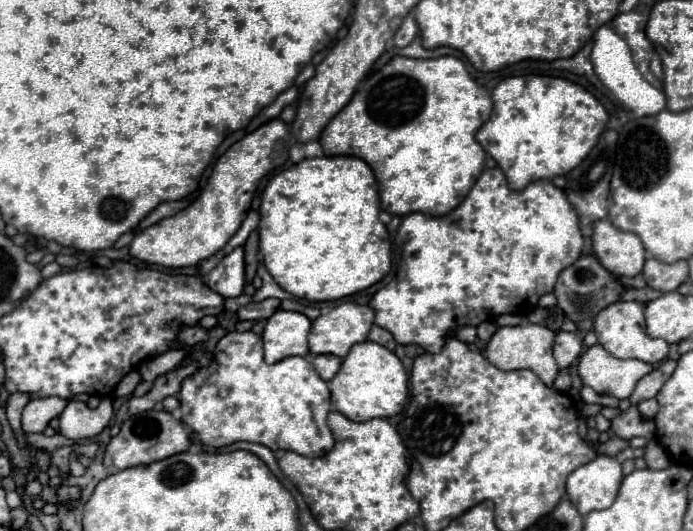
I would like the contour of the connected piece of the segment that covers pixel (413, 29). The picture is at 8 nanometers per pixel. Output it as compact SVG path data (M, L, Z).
M408 14L408 16L404 18L404 22L402 22L402 26L398 28L396 36L394 36L394 44L400 46L400 48L402 48L402 46L408 46L408 44L414 40L416 34L418 34L418 24L416 24L414 16Z

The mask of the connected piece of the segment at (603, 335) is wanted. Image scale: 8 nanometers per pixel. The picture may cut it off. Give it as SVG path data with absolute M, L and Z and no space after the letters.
M614 302L608 308L604 308L594 318L594 332L598 336L598 342L616 358L638 358L648 364L660 364L668 356L668 342L666 340L654 340L646 334L644 324L644 306L638 302Z

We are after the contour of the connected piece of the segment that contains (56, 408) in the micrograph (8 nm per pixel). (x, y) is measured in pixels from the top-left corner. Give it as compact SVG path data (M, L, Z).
M58 396L34 398L26 404L22 412L22 430L24 432L42 432L52 418L58 418L70 400Z

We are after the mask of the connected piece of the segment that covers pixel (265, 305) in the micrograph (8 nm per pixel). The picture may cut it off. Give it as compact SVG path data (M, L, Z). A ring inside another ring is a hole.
M266 298L262 302L250 302L238 310L240 320L258 320L258 318L270 318L272 312L280 308L278 298Z

